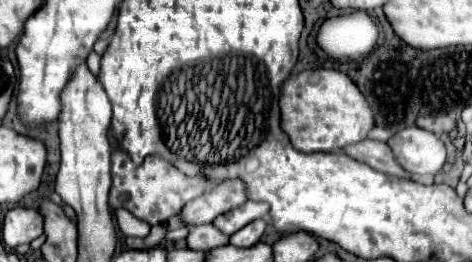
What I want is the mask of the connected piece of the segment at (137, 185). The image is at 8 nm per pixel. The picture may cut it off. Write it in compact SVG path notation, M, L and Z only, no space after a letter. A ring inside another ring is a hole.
M109 135L109 139L111 139L111 149L113 149L113 153L111 153L111 177L113 177L113 185L111 185L111 195L109 195L111 207L115 207L115 209L123 207L129 213L133 213L137 219L147 221L149 225L157 225L157 223L165 223L169 217L177 215L187 201L199 197L201 193L205 193L209 189L209 183L205 179L201 179L201 177L199 179L197 177L187 177L187 175L183 175L181 171L177 171L171 163L167 163L161 157L147 157L141 165L135 167L131 163L131 159L123 151L115 149L117 145L113 143L113 137L111 135Z

